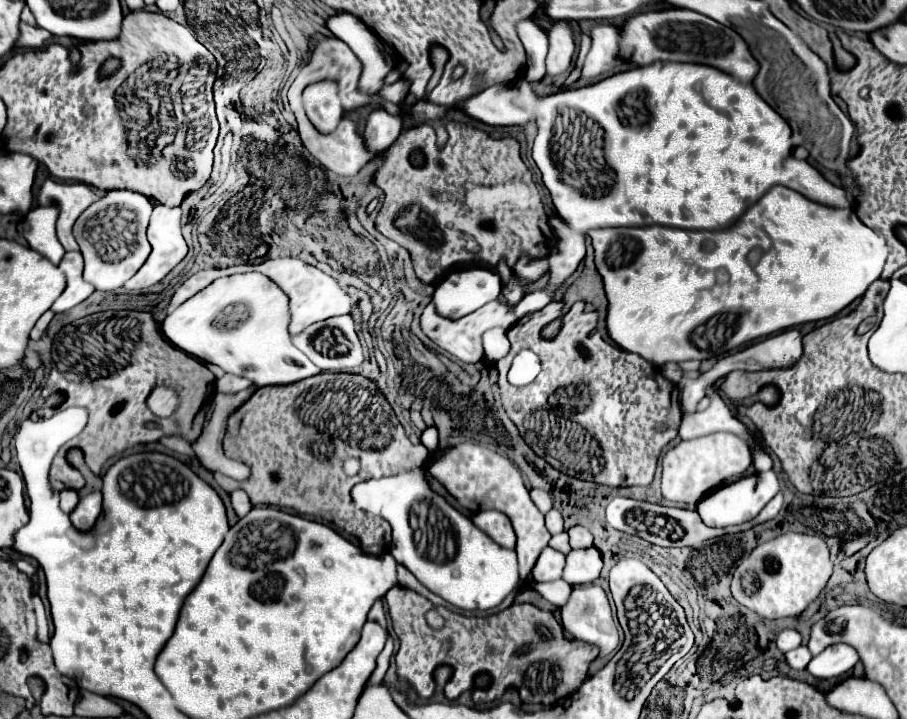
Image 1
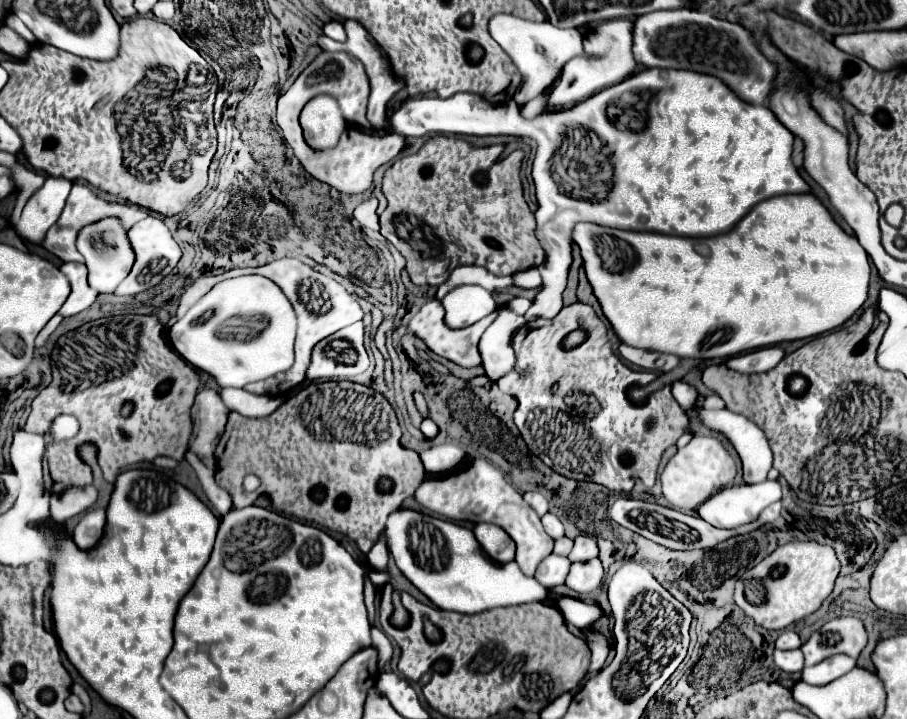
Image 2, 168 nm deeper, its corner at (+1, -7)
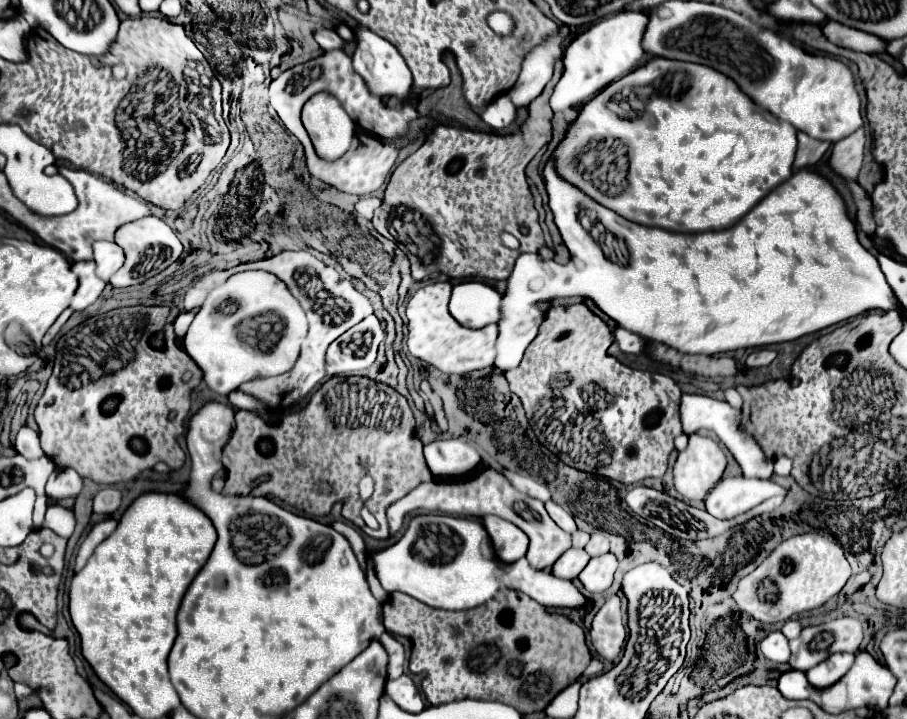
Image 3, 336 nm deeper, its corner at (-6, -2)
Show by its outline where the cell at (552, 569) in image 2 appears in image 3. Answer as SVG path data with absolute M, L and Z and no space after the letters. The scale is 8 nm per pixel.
M568 549L552 567L552 575L560 577L560 579L576 579L580 575L580 571L588 565L590 555L584 549Z

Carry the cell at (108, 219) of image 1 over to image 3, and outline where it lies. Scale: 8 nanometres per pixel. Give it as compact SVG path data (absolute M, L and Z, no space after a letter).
M96 241L94 245L94 261L98 265L98 275L108 281L112 273L116 273L124 263L124 251L116 243Z

